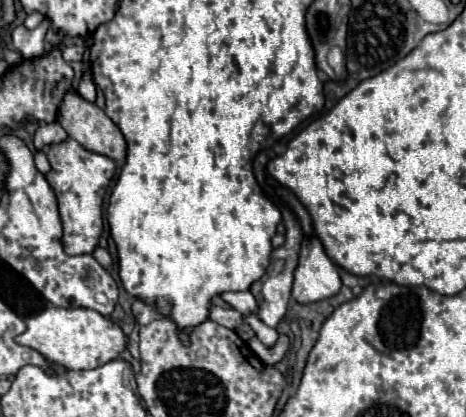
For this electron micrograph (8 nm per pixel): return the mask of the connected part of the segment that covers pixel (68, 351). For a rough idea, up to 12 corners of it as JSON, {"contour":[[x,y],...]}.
{"contour":[[46,307],[16,337],[64,369],[118,359],[128,339],[92,309]]}

